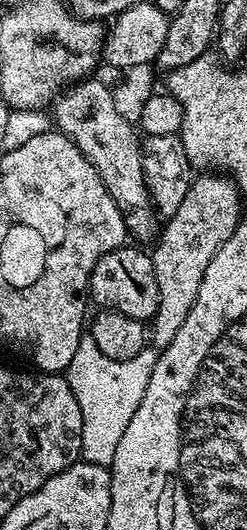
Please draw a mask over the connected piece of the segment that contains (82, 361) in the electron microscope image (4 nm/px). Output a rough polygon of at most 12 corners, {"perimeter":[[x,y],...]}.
{"perimeter":[[81,336],[66,376],[80,455],[111,466],[157,356],[106,359]]}

